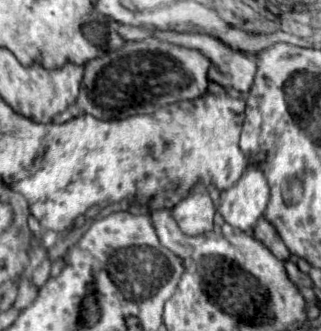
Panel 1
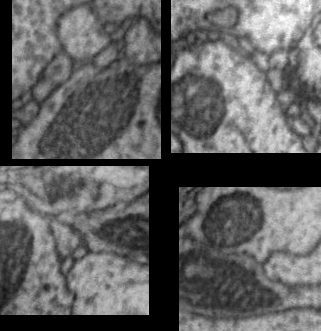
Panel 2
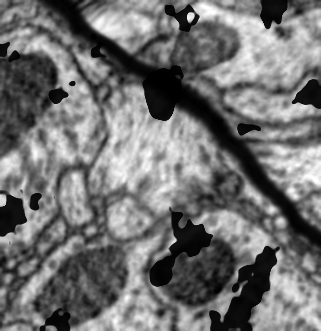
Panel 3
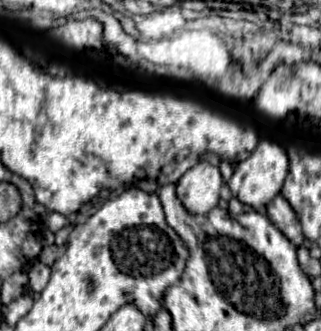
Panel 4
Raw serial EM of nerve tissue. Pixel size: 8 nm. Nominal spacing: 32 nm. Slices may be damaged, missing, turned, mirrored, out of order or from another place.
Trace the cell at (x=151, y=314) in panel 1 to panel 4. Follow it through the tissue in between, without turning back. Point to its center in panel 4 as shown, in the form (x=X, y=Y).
(x=82, y=292)

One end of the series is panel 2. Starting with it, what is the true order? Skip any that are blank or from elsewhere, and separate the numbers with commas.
2, 3, 4, 1

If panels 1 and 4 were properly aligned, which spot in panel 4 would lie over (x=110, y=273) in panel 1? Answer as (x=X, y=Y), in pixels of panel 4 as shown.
(x=112, y=249)

